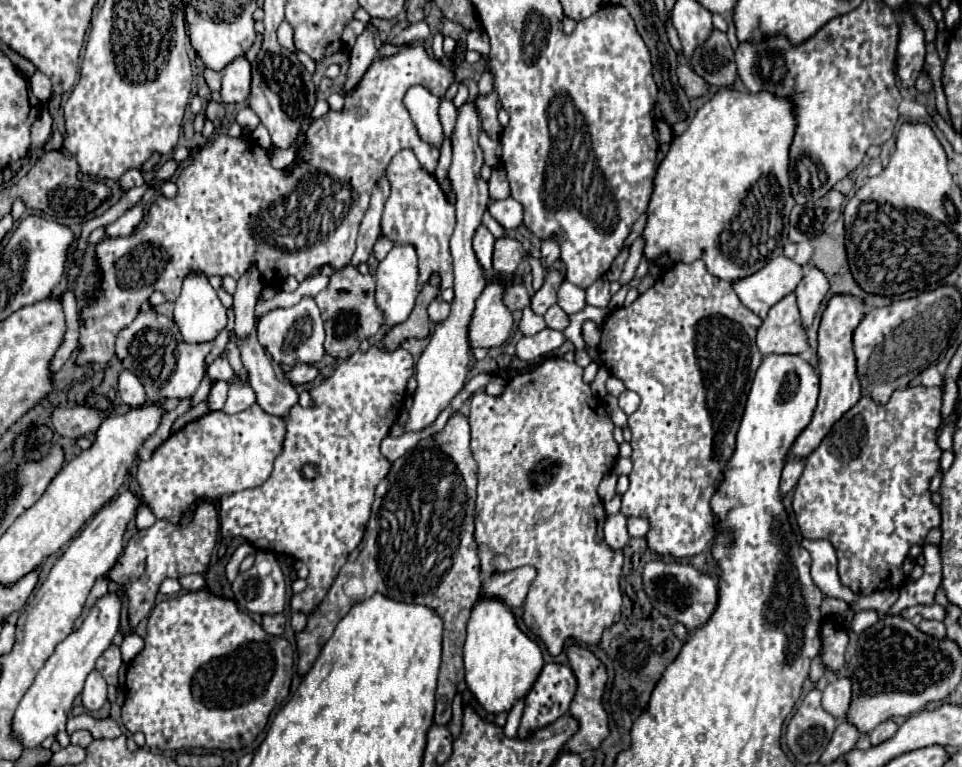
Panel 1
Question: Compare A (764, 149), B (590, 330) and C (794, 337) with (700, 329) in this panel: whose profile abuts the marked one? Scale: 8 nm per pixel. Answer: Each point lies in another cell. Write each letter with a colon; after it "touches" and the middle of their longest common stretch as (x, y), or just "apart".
A: touches (706, 268)
B: touches (600, 336)
C: touches (755, 339)

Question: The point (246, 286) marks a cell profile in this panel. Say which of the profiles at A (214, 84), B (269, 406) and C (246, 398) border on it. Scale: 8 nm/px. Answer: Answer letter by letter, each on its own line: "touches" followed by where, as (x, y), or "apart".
A: apart
B: touches (242, 336)
C: apart

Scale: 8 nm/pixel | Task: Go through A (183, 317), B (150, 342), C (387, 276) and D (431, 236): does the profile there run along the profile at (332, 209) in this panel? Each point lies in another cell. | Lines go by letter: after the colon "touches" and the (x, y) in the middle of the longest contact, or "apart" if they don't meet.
A: touches (184, 280)
B: touches (120, 330)
C: apart
D: touches (414, 155)

